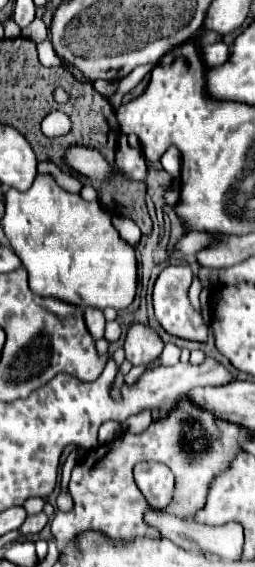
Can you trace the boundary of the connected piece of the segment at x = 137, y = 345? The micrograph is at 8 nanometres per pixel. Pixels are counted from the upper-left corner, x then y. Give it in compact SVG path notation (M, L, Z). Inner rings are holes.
M134 325L126 335L124 351L126 351L126 359L132 365L144 365L154 361L162 353L162 347L164 343L150 327Z

